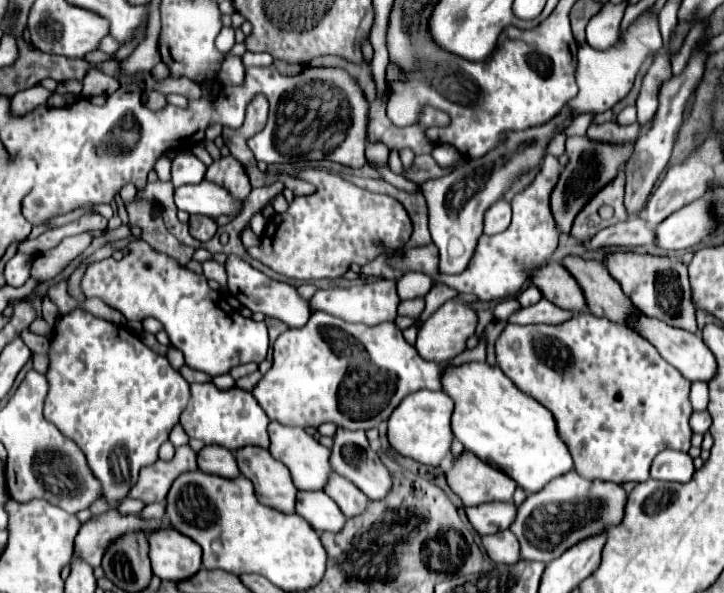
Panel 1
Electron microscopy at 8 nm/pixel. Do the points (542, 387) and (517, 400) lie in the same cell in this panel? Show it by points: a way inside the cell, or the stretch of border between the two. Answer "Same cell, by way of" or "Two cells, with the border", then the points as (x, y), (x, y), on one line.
Two cells, with the border (498, 366), (521, 391), (530, 395), (533, 399), (539, 400), (541, 405), (544, 405), (551, 411), (555, 416), (559, 435), (563, 438)

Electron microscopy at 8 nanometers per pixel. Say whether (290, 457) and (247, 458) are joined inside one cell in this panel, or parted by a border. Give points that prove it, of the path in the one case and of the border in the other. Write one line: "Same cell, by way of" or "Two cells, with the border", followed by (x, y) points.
Two cells, with the border (269, 450), (269, 453), (277, 461), (281, 461), (289, 469), (298, 492)

